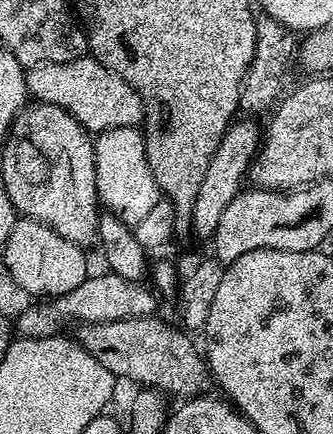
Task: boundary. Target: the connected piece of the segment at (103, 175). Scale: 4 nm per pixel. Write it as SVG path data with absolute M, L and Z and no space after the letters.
M119 127L113 131L102 131L95 136L96 149L96 193L101 204L109 212L129 225L139 224L162 199L154 173L146 161L146 145L143 130L135 127Z

